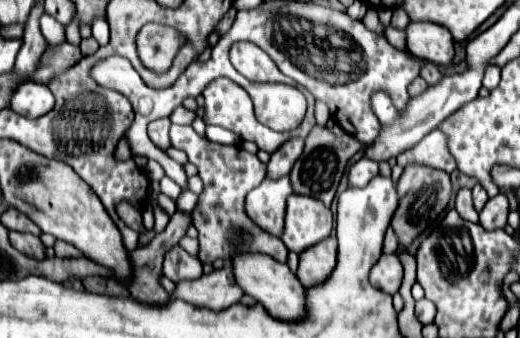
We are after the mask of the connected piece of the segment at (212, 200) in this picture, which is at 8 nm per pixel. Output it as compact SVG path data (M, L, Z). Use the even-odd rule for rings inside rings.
M173 124L171 146L187 152L189 162L199 168L199 178L205 184L203 192L199 194L199 204L193 210L193 224L199 230L199 260L203 264L211 264L217 258L229 260L237 252L261 252L273 256L279 262L285 262L285 244L279 238L261 232L261 228L257 228L257 224L245 216L245 196L263 182L265 164L255 154L249 154L239 146L225 146L199 136L191 126Z

